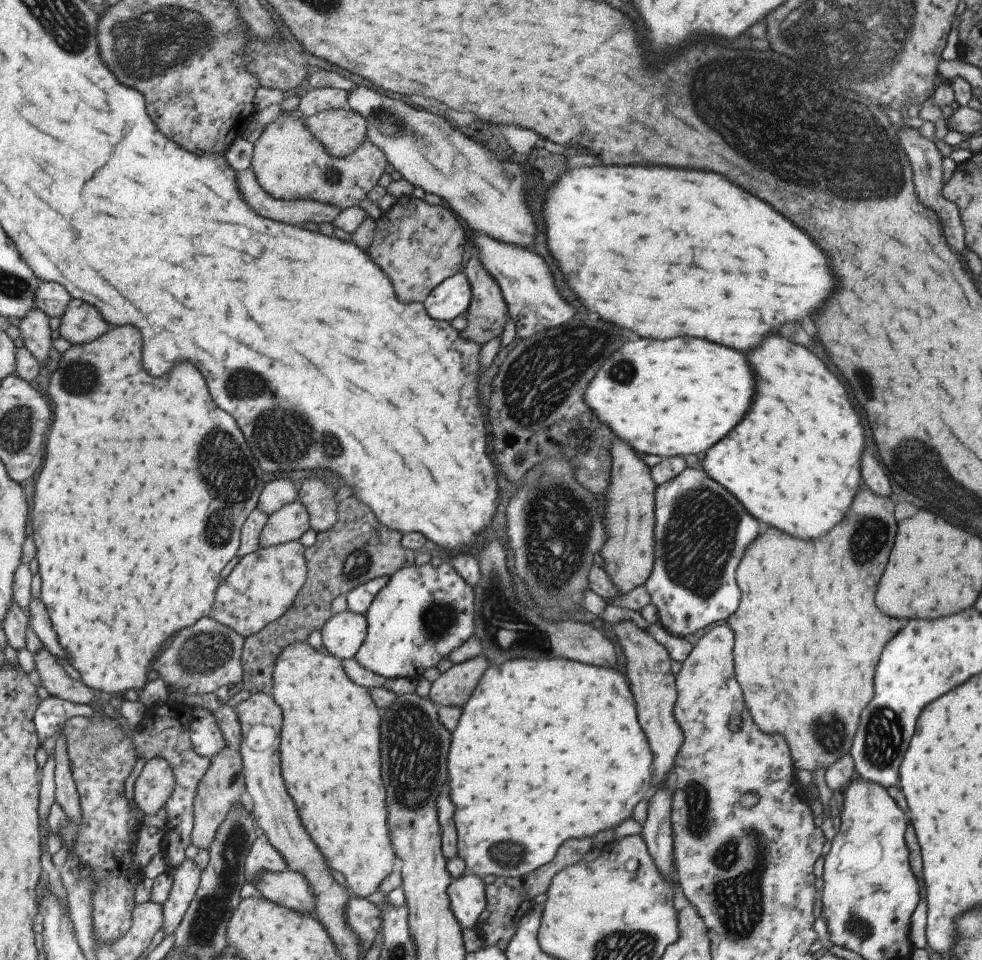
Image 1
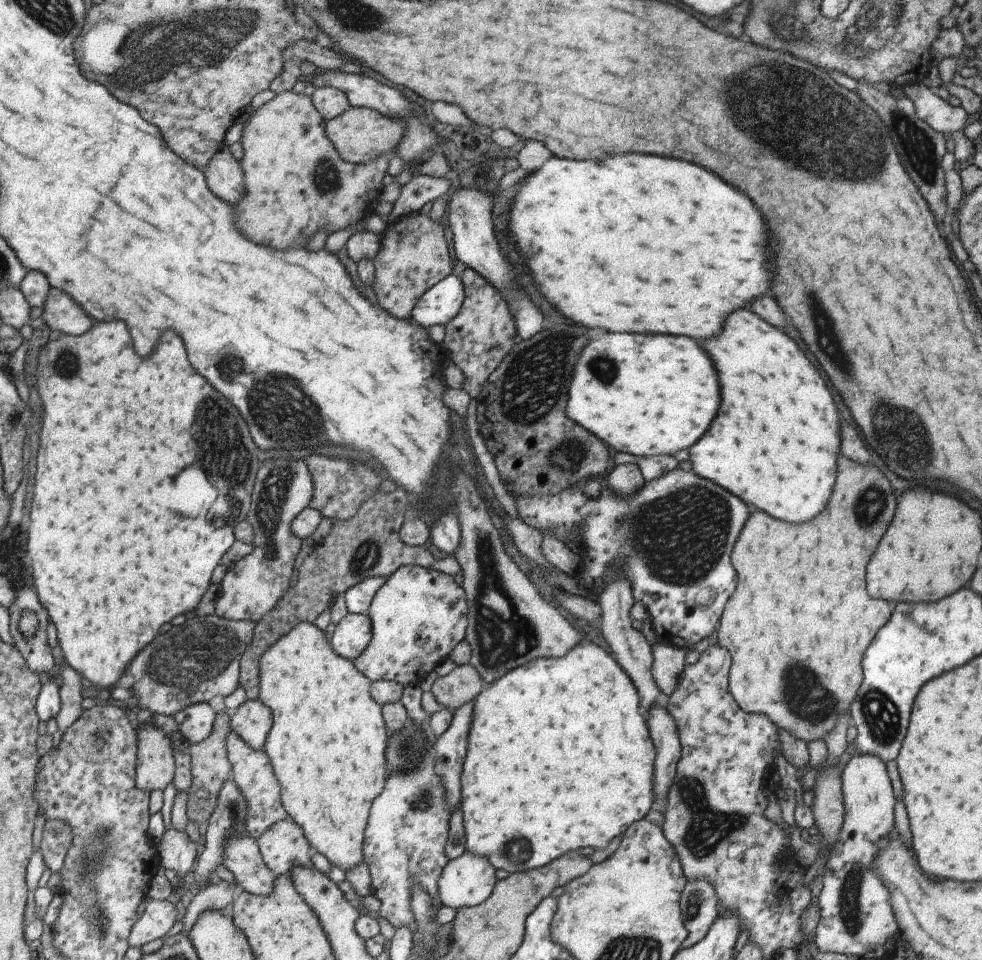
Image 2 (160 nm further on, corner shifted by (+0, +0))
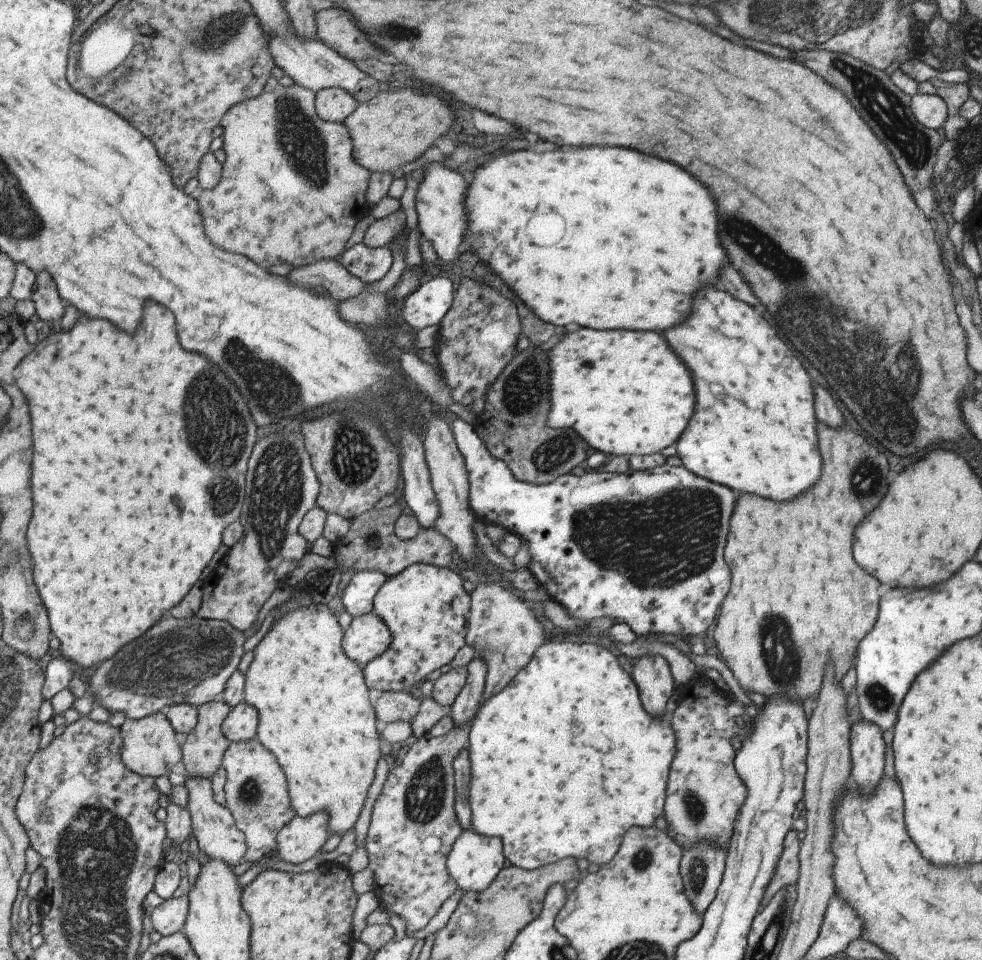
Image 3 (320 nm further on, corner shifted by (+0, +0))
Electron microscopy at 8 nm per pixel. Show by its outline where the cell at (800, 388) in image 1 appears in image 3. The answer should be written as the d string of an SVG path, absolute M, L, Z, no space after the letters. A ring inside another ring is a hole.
M711 286L697 292L691 306L683 324L663 332L667 346L679 354L695 384L695 414L691 414L691 420L675 439L676 455L689 472L709 482L725 484L739 492L753 492L775 502L795 498L819 478L821 470L815 440L813 392L807 372L771 326L745 302Z

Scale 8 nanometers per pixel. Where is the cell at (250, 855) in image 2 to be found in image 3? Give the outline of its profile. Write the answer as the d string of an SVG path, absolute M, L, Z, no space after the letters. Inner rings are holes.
M199 775L185 777L183 787L187 791L186 808L190 812L191 834L197 842L198 849L207 857L220 858L234 867L242 860L246 846L229 811L213 800L210 779Z

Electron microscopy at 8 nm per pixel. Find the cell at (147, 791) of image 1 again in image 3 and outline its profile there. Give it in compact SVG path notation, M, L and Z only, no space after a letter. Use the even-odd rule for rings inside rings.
M159 711L138 719L125 719L119 727L122 736L120 760L122 765L145 778L167 777L171 770L180 768L182 754L175 743L174 730L166 716Z

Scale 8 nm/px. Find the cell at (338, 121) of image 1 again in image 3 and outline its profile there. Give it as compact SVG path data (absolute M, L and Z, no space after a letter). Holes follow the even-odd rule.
M390 88L377 91L372 99L359 103L342 123L350 136L355 162L370 172L389 173L413 162L437 138L443 137L451 129L453 112L433 94L417 92L413 88Z

